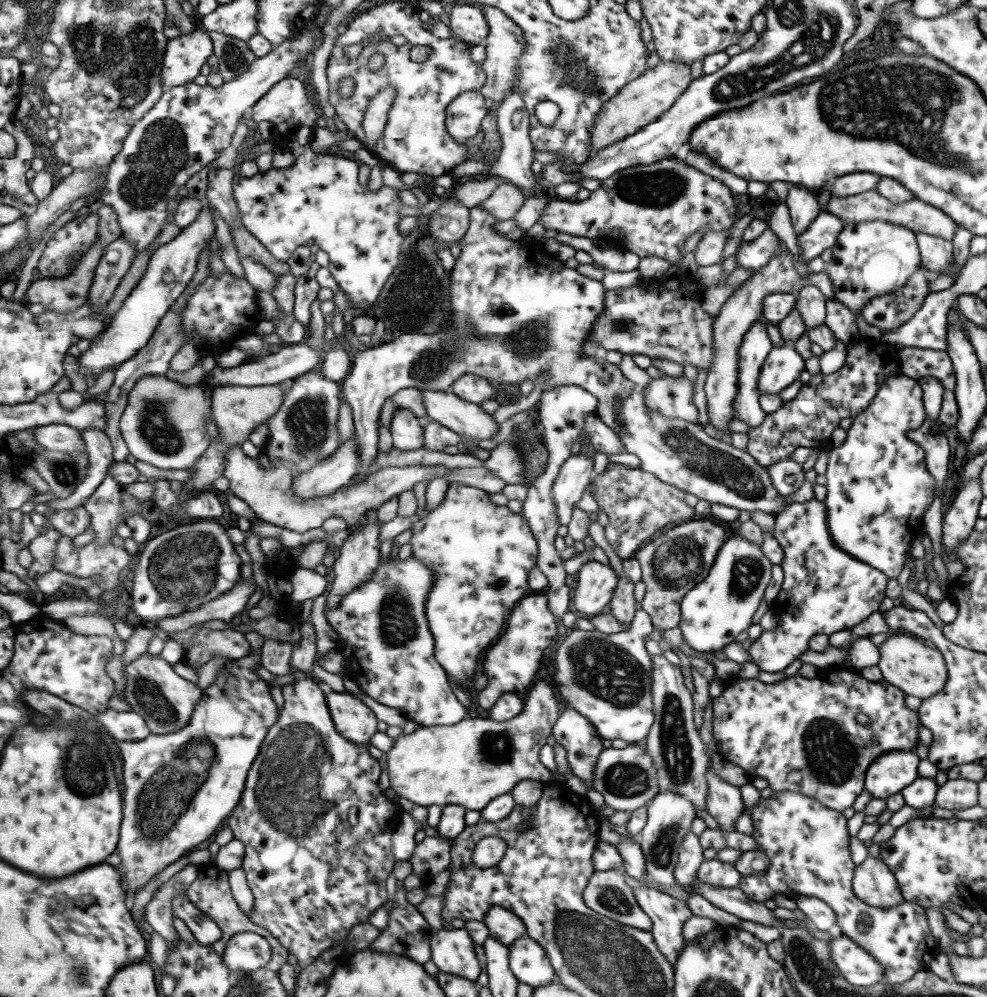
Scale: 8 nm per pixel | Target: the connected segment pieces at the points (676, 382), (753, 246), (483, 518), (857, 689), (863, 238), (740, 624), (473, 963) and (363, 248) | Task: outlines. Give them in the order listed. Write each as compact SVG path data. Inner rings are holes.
M685 374L673 378L653 378L643 390L645 408L663 418L683 420L687 424L697 424L697 408L691 400L695 380L689 380Z
M767 228L759 238L751 242L743 242L737 248L737 254L735 254L737 268L743 268L743 270L763 268L769 262L769 258L779 250L779 246L781 246L781 240L773 234L773 230Z
M449 484L441 506L431 512L423 510L419 516L421 520L411 526L413 538L409 544L413 548L413 556L427 562L437 576L427 602L429 628L437 640L437 660L459 686L465 686L479 666L477 658L481 652L495 644L495 638L505 626L507 614L511 614L511 610L517 608L517 602L531 592L529 572L539 566L541 546L523 512L517 514L509 506L493 504L491 494L475 486Z
M837 668L837 670L829 670L829 672L823 672L815 678L803 678L803 676L791 676L791 678L785 678L781 682L773 682L773 684L763 684L759 680L735 680L731 684L727 684L721 692L721 696L713 698L711 700L711 710L713 710L713 716L711 716L711 728L713 728L713 740L715 740L715 746L717 746L717 754L727 760L729 764L733 766L739 766L747 776L749 780L751 778L761 778L767 782L769 790L771 792L793 792L793 794L803 794L807 798L813 798L815 802L823 804L825 808L833 810L833 812L843 812L847 808L853 806L855 798L863 792L863 786L865 786L865 772L867 768L873 764L873 760L877 760L879 756L885 756L889 752L915 752L915 746L919 742L917 738L917 726L921 726L919 722L919 712L911 712L903 700L905 700L905 692L901 688L895 688L893 684L889 682L867 682L865 678L859 676L859 672L853 672L851 668ZM857 714L865 714L869 716L869 726L861 726L855 722L855 716Z
M867 220L861 224L847 222L843 226L831 248L831 260L825 268L825 274L831 280L833 300L843 304L853 314L861 312L869 300L903 288L919 266L921 254L913 230L887 220Z
M735 534L721 544L707 576L681 598L679 630L693 650L715 652L723 650L733 638L751 626L751 616L763 602L763 590L771 580L771 562L761 554L757 544Z
M465 928L439 930L433 936L433 962L439 970L477 980L481 964L475 954L475 944Z
M285 78L281 84L275 84L271 92L253 108L253 120L257 124L261 122L273 122L275 124L275 144L281 150L289 150L297 160L293 166L285 170L271 168L267 174L259 172L253 178L243 178L239 172L235 176L235 200L241 208L241 222L247 226L251 234L259 238L259 242L265 244L265 248L279 260L287 262L291 254L299 246L311 246L317 244L323 252L329 254L331 262L331 274L337 282L337 286L347 294L349 302L357 308L373 308L373 304L379 302L379 296L389 282L389 278L399 268L399 256L401 246L405 242L407 232L399 232L397 224L401 220L399 216L399 190L395 188L383 188L381 192L373 192L367 186L359 184L359 164L355 160L339 158L339 156L323 156L315 154L313 150L313 136L317 130L317 112L313 104L309 102L307 90L301 80L297 78Z

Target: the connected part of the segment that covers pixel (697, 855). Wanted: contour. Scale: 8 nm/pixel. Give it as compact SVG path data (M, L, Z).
M689 828L687 836L683 838L683 844L679 846L679 860L673 870L675 884L689 890L695 884L697 870L703 862L705 862L705 858L703 858L703 848L699 844L699 838L693 836L693 832Z

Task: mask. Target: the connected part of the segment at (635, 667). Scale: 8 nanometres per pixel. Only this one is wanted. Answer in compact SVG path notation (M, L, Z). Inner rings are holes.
M645 610L633 612L633 620L629 622L627 632L619 634L603 634L595 630L579 630L571 628L563 642L559 644L555 652L555 672L553 672L553 686L557 686L557 692L561 692L561 702L571 706L577 714L587 718L597 736L603 740L625 740L627 744L637 744L639 740L647 738L647 732L653 724L653 712L651 712L651 656L645 652L643 644L645 638L649 638L653 624Z

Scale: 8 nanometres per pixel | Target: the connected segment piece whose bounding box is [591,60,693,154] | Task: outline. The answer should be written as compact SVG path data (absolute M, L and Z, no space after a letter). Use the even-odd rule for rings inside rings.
M679 62L669 64L657 64L649 70L645 70L641 76L625 84L617 96L613 96L609 102L601 104L601 112L595 120L595 126L591 130L591 154L607 148L609 144L623 140L625 136L631 136L639 130L643 130L647 124L655 122L665 110L669 110L675 100L689 88L691 84L691 66Z

